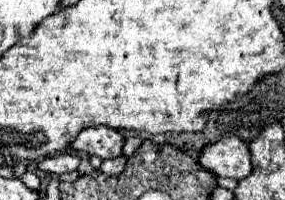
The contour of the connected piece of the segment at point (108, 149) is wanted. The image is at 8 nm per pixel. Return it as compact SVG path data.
M97 125L95 129L83 129L75 141L71 141L69 149L75 153L97 155L101 159L113 159L121 155L123 135L107 125Z

